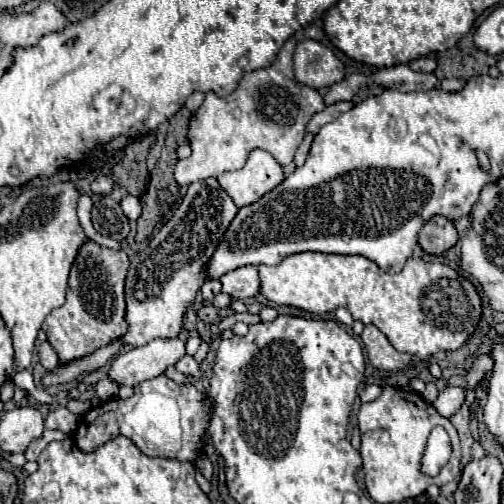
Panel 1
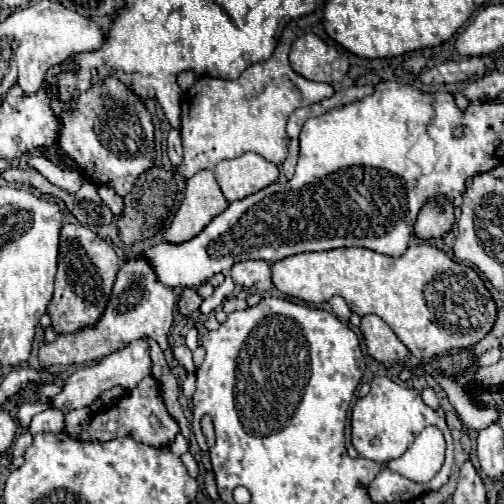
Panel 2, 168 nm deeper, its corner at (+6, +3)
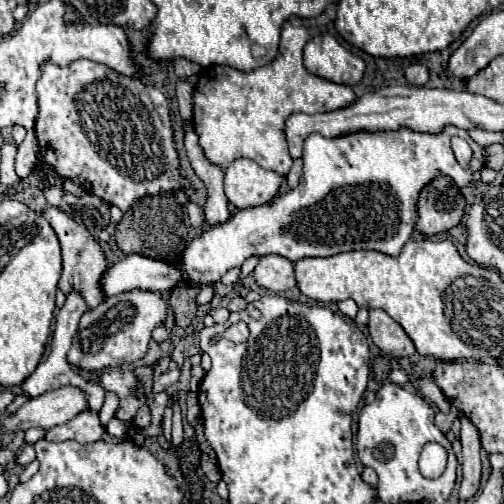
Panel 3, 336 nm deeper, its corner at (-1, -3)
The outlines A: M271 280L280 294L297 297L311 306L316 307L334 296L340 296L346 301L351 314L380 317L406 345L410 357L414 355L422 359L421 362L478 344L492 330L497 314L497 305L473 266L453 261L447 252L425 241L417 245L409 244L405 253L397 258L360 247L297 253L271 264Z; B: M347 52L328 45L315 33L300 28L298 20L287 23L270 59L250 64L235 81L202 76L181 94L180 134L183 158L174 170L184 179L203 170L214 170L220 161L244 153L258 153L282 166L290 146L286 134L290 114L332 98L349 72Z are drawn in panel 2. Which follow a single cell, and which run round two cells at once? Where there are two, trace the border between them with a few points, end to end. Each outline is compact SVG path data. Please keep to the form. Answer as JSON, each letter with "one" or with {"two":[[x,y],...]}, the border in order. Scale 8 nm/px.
{"A":"one","B":{"two":[[305,32],[290,45],[289,64],[296,72],[310,80],[334,85]]}}

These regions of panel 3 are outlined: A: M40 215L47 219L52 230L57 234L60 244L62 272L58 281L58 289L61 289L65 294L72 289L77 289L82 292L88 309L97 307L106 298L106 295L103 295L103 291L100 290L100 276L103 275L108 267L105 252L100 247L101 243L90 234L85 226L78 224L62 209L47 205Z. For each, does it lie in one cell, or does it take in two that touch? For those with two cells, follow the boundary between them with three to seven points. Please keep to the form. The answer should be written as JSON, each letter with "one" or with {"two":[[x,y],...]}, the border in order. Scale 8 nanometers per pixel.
{"A":"one"}

